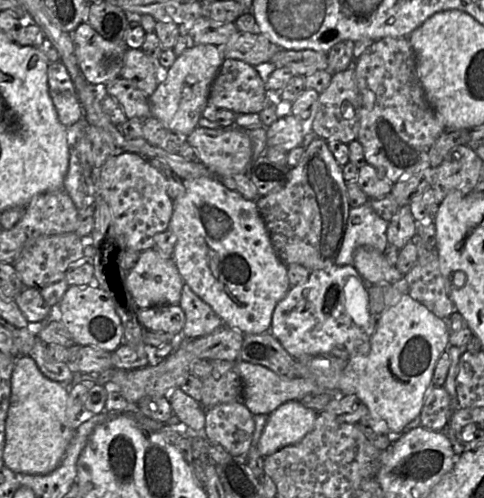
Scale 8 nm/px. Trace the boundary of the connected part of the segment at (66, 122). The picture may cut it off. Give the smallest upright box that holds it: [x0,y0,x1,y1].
[47,61,83,127]

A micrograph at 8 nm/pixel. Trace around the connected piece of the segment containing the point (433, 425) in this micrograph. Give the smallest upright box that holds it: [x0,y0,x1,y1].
[419,386,452,431]

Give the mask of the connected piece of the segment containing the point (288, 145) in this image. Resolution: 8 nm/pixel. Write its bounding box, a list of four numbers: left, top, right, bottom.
[266,114,305,152]

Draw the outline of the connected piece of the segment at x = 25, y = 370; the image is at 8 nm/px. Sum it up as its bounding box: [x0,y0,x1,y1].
[4,356,76,475]

